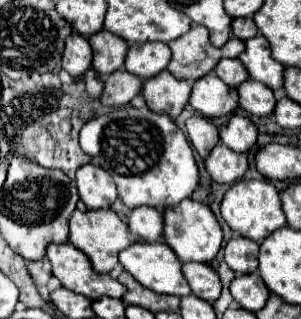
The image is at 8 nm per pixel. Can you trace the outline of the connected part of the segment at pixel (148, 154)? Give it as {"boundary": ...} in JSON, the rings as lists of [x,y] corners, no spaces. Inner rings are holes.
{"boundary":[[[122,106],[106,116],[88,120],[80,130],[80,146],[88,156],[92,156],[98,162],[98,166],[102,166],[114,178],[118,186],[118,196],[128,208],[152,206],[162,210],[162,208],[178,206],[198,186],[198,166],[186,136],[174,124],[174,120],[170,120],[170,116],[152,112],[146,106],[140,110],[132,106]]]}

